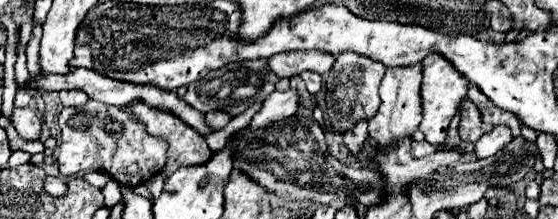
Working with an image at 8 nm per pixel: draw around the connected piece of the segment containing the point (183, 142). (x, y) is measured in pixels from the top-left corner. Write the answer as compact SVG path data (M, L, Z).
M132 101L132 105L124 105L122 109L124 111L130 111L140 121L144 121L146 131L152 137L158 137L158 139L168 141L168 161L166 161L166 167L162 169L162 175L164 177L172 175L180 165L200 165L200 163L204 163L204 161L210 159L212 151L206 145L206 139L200 137L200 133L196 133L190 125L184 125L180 121L180 117L172 117L172 113L164 113L164 109L152 109L150 105L144 105L144 101Z

